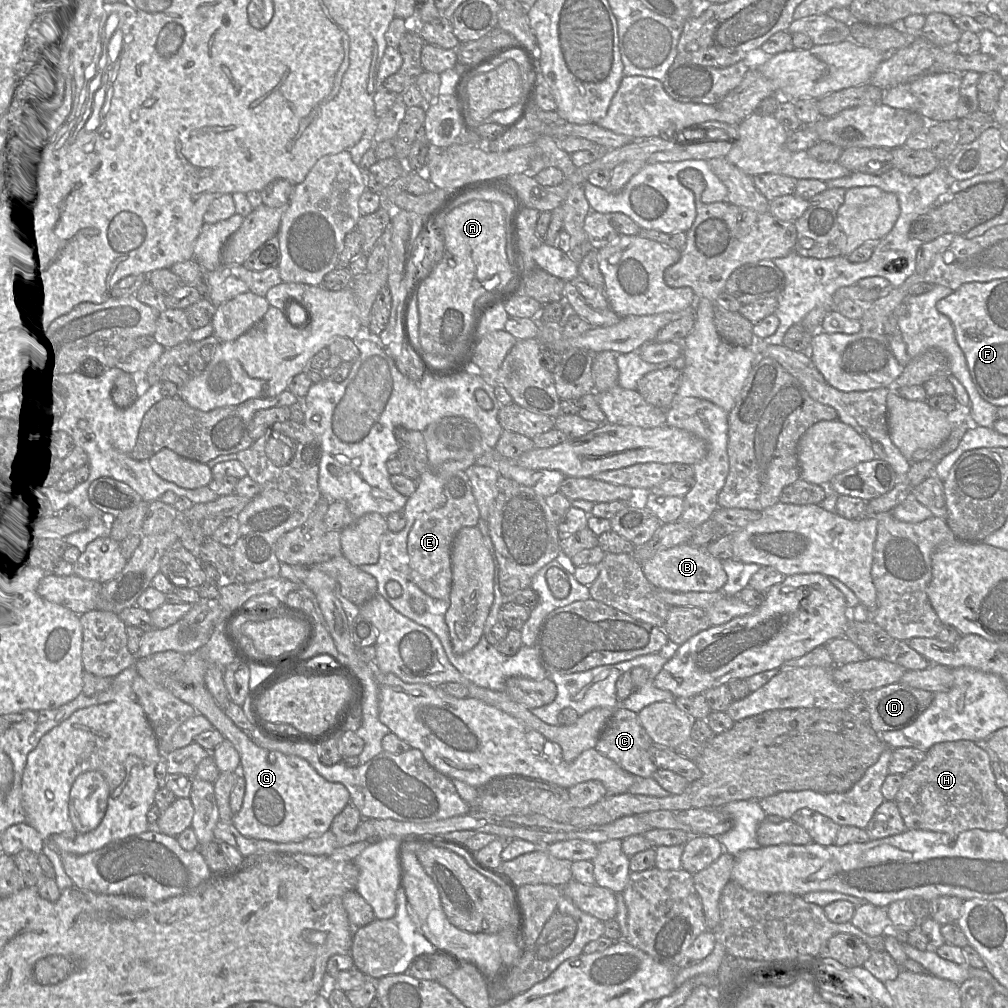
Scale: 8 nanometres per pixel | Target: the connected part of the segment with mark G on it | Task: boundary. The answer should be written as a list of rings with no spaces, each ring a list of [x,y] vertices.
[[[150,656],[136,660],[135,667],[138,675],[149,684],[163,688],[193,706],[239,753],[239,772],[245,779],[245,794],[241,809],[233,815],[232,824],[243,836],[277,843],[317,837],[330,829],[333,819],[350,803],[350,794],[344,785],[325,780],[305,759],[258,746],[247,732],[226,716],[205,684],[185,685],[177,681],[173,673],[154,667]]]

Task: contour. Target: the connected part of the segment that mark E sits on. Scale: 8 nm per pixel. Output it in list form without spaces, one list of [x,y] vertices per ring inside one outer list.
[[[466,472],[450,474],[443,486],[446,503],[443,507],[421,514],[414,522],[407,539],[411,576],[415,584],[435,598],[450,598],[452,587],[451,549],[457,532],[463,527],[477,526],[480,512]]]

